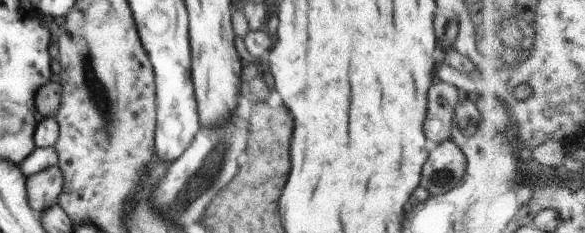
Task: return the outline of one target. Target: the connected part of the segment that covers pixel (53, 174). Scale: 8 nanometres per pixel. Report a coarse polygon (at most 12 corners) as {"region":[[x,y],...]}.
{"region":[[59,166],[26,179],[30,208],[38,215],[62,192]]}

